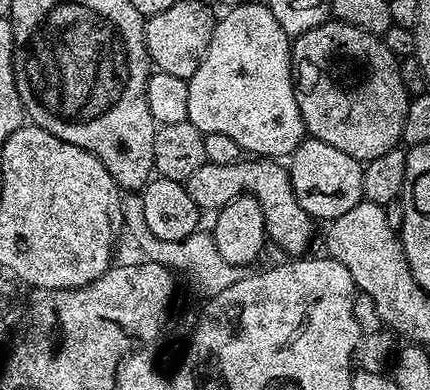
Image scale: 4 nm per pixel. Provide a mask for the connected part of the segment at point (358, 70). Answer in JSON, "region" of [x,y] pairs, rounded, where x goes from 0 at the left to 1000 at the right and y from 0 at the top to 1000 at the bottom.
{"region":[[[760,54],[691,92],[674,123],[674,169],[684,177],[684,236],[698,300],[723,356],[742,356],[809,403],[849,413],[886,403],[937,364],[949,246],[935,205],[928,154],[898,123],[881,92],[858,90],[828,64]]]}

